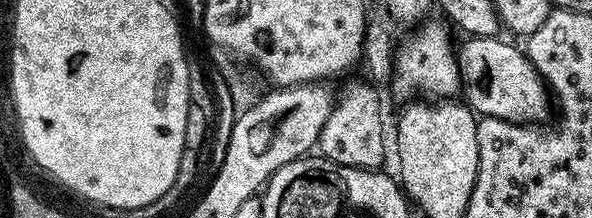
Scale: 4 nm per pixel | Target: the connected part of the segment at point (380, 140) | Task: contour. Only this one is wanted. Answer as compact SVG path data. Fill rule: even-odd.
M352 83L344 92L339 92L318 144L321 156L338 165L357 167L374 171L383 168L384 163L384 115L380 112L380 95L373 84Z

